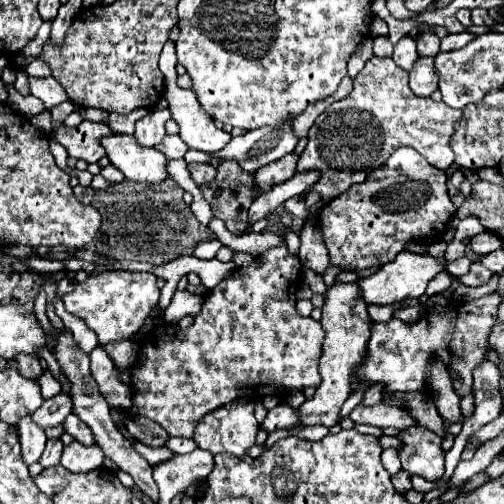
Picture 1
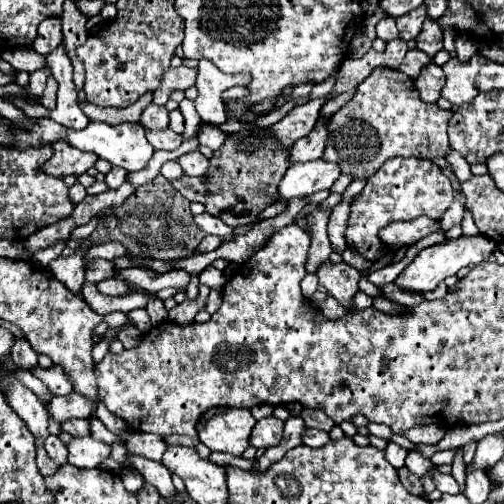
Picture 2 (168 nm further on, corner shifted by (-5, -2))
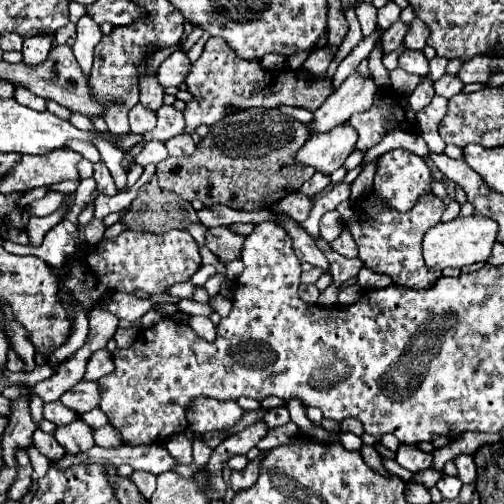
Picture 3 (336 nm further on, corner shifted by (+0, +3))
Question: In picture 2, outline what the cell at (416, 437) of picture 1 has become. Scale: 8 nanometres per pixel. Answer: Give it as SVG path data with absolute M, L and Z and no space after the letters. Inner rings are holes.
M433 470L433 480L435 480L439 492L443 492L443 494L459 494L459 484L455 482L455 478L451 474L441 474L441 472Z

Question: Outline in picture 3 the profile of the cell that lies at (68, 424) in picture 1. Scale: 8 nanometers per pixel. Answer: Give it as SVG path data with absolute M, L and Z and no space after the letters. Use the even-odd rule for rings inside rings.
M54 401L54 403L44 403L44 419L60 427L60 425L70 425L72 421L76 421L78 415L70 411L68 407L64 407L60 401Z

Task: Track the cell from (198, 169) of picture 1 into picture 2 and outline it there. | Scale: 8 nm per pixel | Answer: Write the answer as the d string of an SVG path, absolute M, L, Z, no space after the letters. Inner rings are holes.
M193 150L193 152L179 156L177 162L187 176L201 176L207 172L207 166L209 166L209 160L199 150Z

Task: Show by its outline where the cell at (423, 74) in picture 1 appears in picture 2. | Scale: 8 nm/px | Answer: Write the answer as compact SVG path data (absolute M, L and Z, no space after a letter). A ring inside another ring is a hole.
M429 64L415 80L415 86L423 102L437 102L441 96L443 84L445 84L445 74L437 64Z

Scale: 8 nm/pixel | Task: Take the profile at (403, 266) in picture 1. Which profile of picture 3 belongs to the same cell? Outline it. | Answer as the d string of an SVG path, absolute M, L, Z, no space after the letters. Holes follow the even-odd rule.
M456 217L450 223L438 223L436 227L426 231L426 237L422 241L424 261L428 269L446 269L446 267L464 267L472 263L484 263L490 257L492 245L496 241L498 225L488 217Z

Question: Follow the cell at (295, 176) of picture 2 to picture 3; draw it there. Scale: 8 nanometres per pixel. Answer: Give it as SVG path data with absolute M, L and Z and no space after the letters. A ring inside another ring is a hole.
M348 123L338 125L328 133L312 135L296 153L296 163L304 167L314 167L318 173L330 175L344 165L346 157L352 153L358 133L348 127Z

